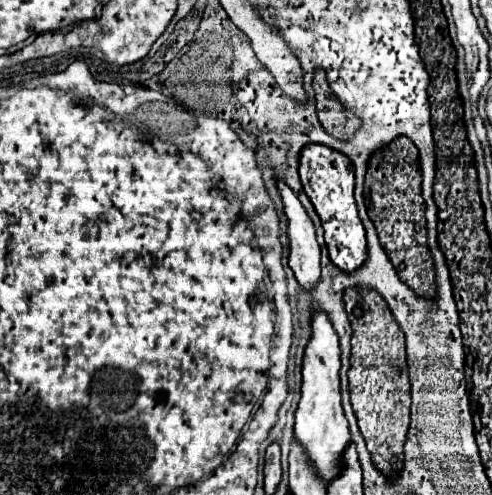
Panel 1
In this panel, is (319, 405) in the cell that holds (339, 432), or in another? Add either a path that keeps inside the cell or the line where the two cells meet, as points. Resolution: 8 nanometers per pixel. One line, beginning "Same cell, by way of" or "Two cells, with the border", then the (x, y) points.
Same cell, by way of (330, 419)

